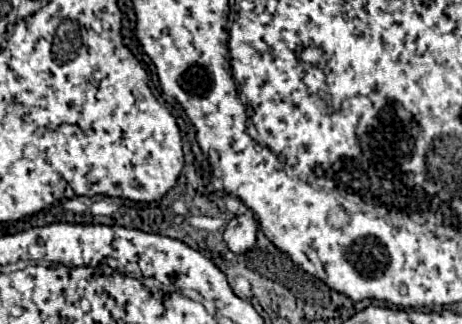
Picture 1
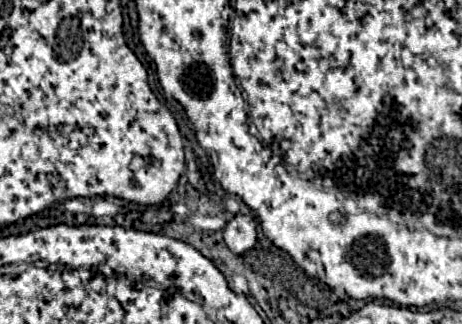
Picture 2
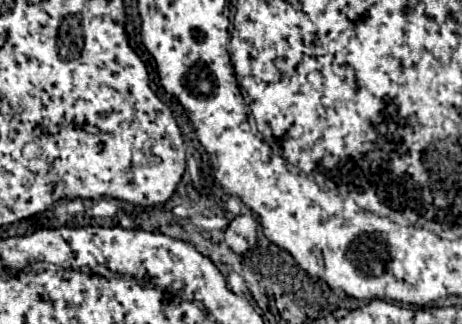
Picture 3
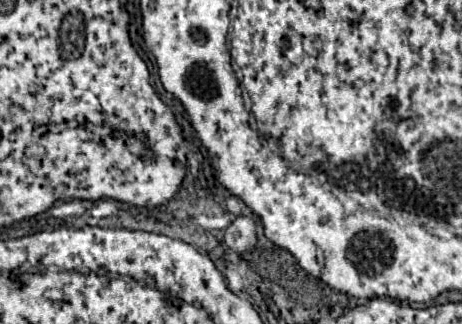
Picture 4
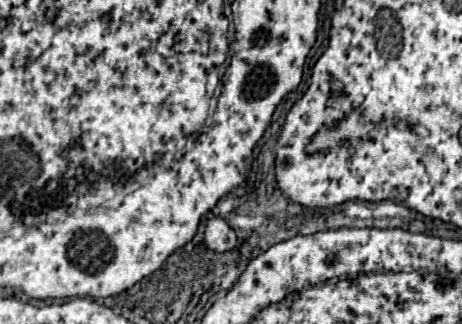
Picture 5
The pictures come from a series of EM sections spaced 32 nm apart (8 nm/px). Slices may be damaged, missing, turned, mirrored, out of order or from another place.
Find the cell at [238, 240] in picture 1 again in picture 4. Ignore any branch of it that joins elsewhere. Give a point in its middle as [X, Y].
[241, 236]

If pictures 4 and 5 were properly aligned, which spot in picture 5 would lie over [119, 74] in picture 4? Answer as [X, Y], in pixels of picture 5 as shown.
[342, 74]

